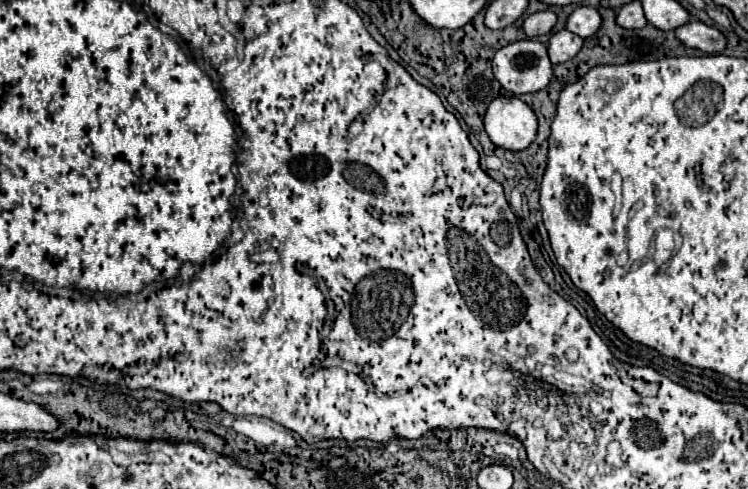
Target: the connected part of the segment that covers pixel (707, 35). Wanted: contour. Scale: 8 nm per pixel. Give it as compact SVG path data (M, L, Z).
M692 20L692 22L684 24L684 26L680 26L676 30L676 36L686 46L702 50L706 54L718 54L718 52L722 52L726 48L726 36L718 28L708 26L704 22L700 22L700 20Z

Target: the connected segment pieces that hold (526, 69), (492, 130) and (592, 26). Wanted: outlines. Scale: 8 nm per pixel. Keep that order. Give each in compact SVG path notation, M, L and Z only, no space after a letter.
M518 40L494 54L492 60L496 80L512 94L538 92L552 78L552 62L548 48L538 40Z
M500 96L488 106L484 126L496 146L516 152L534 142L538 120L532 108L520 98Z
M578 6L570 16L568 16L568 24L566 24L566 30L582 36L582 38L588 38L592 34L596 34L596 30L600 28L602 24L602 18L598 14L596 8L590 8L590 6Z

